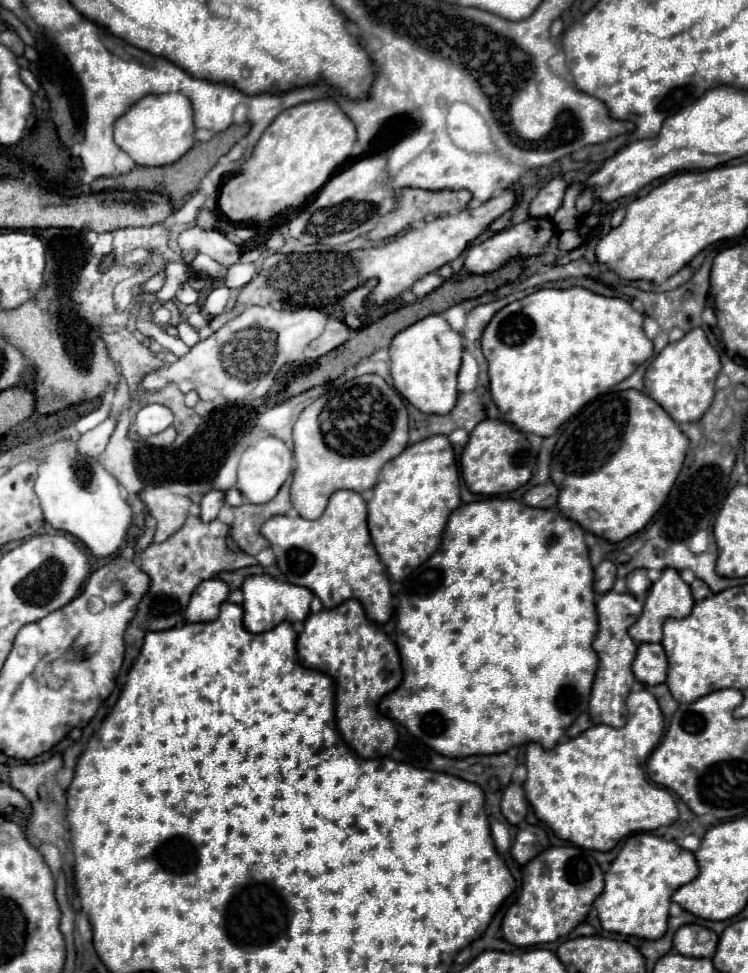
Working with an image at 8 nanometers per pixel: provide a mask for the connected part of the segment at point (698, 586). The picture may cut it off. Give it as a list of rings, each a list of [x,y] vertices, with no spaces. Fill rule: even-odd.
[[[693,580],[693,584],[691,584],[691,592],[693,592],[695,602],[699,602],[699,600],[703,600],[703,598],[707,598],[707,596],[711,594],[709,586],[707,586],[703,580]]]

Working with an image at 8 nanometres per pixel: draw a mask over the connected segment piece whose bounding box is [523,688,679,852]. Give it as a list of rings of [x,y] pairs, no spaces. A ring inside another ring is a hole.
[[[647,688],[631,692],[627,698],[627,710],[629,718],[623,728],[611,728],[603,724],[591,726],[577,738],[561,742],[551,750],[545,750],[537,742],[527,744],[525,752],[527,780],[523,782],[523,788],[529,804],[533,806],[537,818],[545,822],[559,838],[585,850],[607,852],[629,834],[651,832],[657,830],[659,826],[671,826],[679,816],[675,800],[669,794],[669,790],[649,782],[645,776],[645,768],[639,762],[639,758],[649,758],[649,754],[659,744],[665,730],[663,712],[657,704],[657,698]]]

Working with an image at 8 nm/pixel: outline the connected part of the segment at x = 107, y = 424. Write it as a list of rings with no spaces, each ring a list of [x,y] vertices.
[[[105,420],[103,424],[99,424],[97,428],[93,428],[91,432],[83,434],[77,442],[75,442],[75,448],[81,452],[81,454],[87,454],[87,456],[99,456],[105,446],[107,446],[107,440],[111,436],[115,428],[115,422],[113,420]]]

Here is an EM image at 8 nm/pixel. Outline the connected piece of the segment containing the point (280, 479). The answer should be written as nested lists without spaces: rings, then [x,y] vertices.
[[[273,436],[259,438],[253,446],[249,446],[243,452],[243,456],[239,460],[237,488],[247,498],[247,502],[251,502],[251,504],[269,502],[277,494],[277,490],[281,488],[281,484],[289,478],[291,468],[293,468],[293,454],[285,446],[285,442],[281,442],[279,438],[273,438]]]

